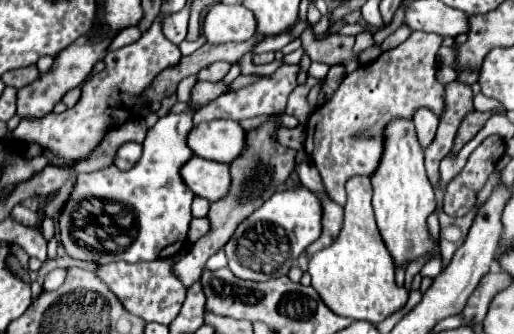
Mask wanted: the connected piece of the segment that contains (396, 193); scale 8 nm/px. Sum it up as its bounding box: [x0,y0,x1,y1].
[370,118,436,264]

